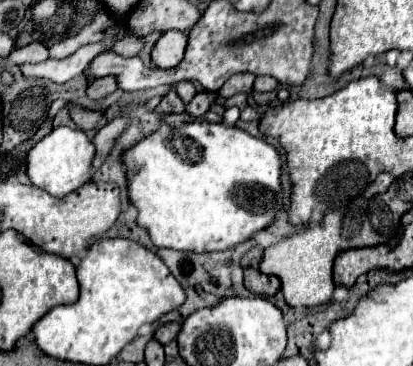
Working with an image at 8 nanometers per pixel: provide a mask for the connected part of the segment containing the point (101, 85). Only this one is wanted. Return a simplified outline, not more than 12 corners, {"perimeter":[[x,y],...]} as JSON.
{"perimeter":[[115,77],[95,79],[87,87],[89,99],[105,99],[117,91]]}

